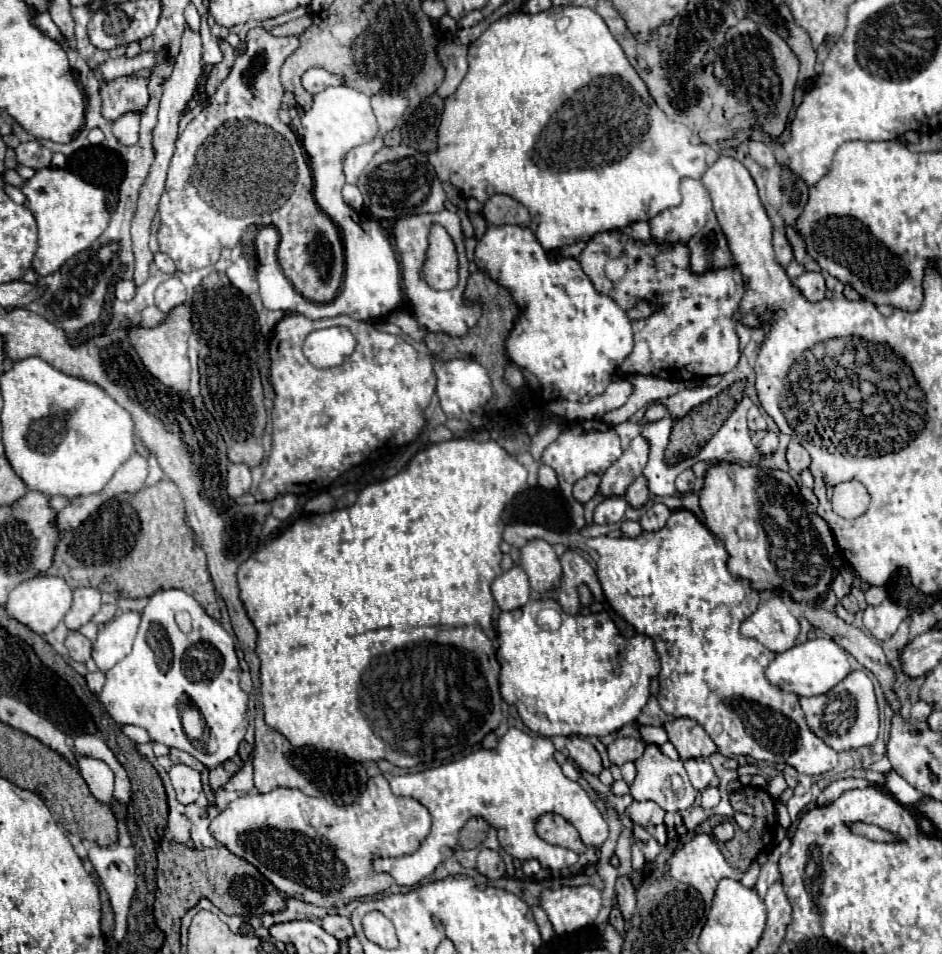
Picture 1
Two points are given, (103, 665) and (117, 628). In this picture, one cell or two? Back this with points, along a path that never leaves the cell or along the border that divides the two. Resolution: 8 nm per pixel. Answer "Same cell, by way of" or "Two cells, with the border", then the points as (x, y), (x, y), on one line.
Same cell, by way of (109, 647)

